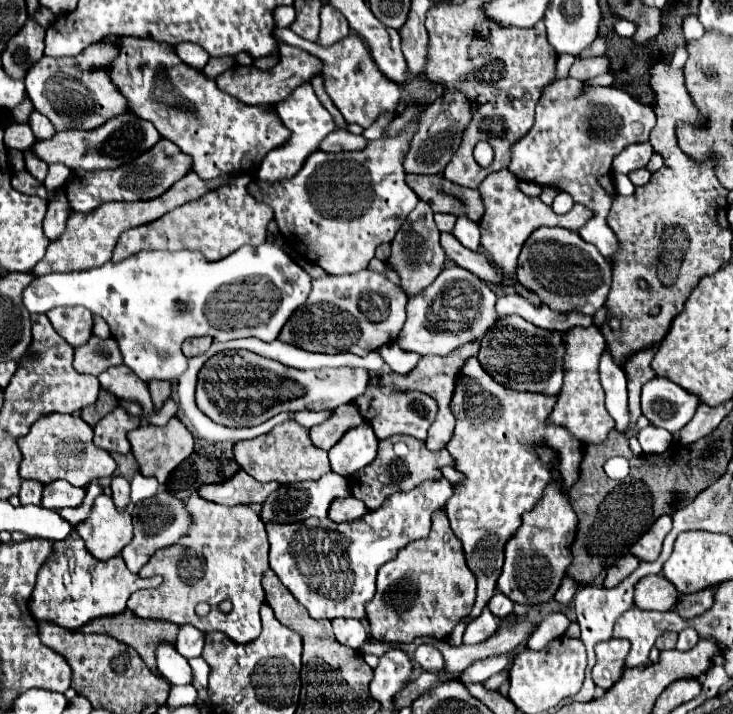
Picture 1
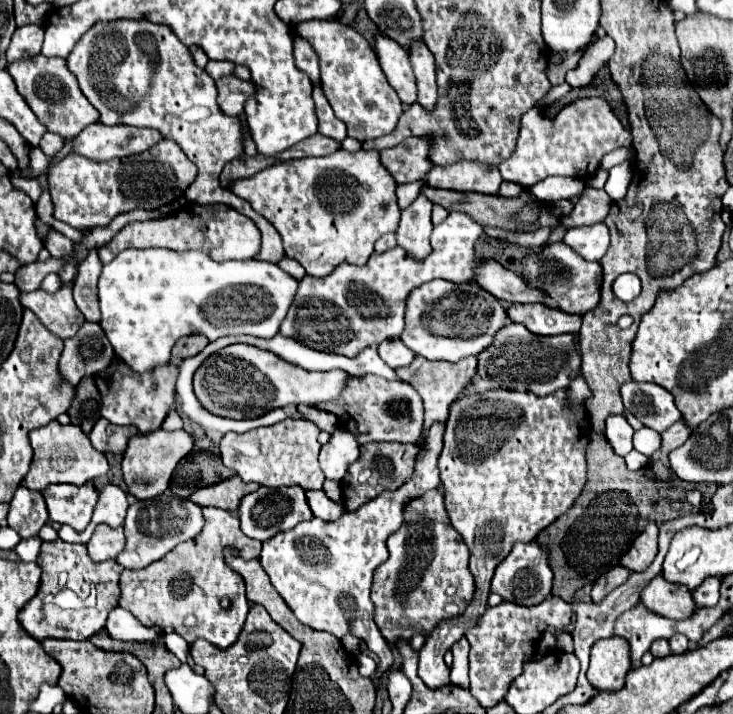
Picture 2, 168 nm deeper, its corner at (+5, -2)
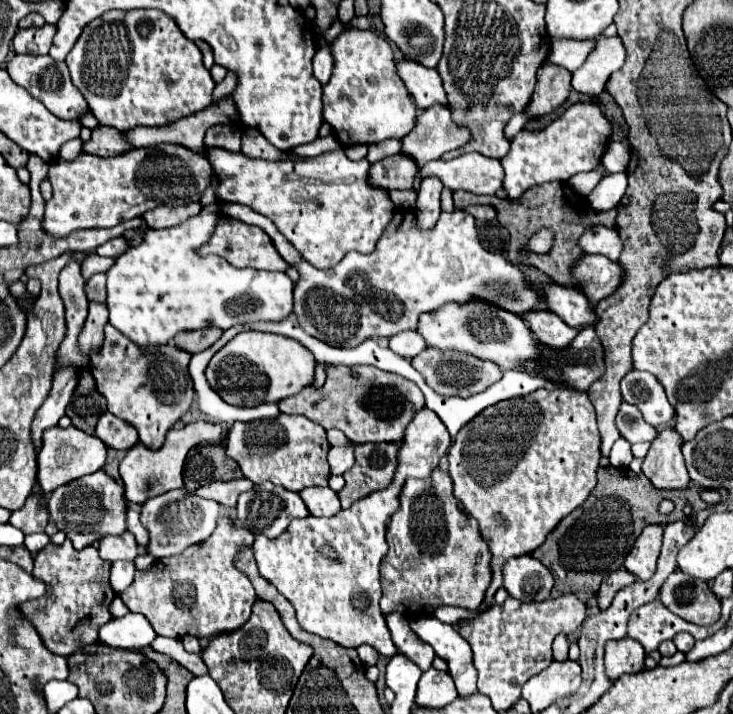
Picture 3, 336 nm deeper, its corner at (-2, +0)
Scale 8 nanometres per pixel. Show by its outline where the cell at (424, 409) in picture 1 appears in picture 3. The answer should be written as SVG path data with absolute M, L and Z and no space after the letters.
M337 366L327 368L327 380L321 390L305 388L297 396L279 402L283 414L301 414L325 430L337 428L355 444L361 442L401 442L413 416L425 408L425 396L417 384L403 376L383 372L373 366Z

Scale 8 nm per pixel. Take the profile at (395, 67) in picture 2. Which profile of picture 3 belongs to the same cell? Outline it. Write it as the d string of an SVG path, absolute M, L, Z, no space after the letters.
M403 58L397 60L397 74L401 76L407 92L413 96L419 108L429 108L431 104L447 104L447 96L437 70Z

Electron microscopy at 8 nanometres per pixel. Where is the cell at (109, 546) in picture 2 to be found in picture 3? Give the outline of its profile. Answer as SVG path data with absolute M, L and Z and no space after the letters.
M131 532L109 534L99 540L99 554L107 562L115 560L133 560L139 554L139 546Z

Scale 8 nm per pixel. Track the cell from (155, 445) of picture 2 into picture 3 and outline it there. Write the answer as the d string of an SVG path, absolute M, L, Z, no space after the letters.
M191 422L183 430L171 428L167 432L167 438L159 450L151 450L145 444L135 444L127 456L121 460L119 472L125 484L125 498L129 502L143 504L147 498L165 494L167 490L181 488L183 486L183 464L191 448L199 444L219 444L221 442L221 426L219 424L209 424L209 422Z

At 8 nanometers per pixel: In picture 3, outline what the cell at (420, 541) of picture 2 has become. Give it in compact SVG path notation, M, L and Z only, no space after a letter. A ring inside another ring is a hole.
M439 468L433 472L429 480L413 480L409 478L401 492L401 508L395 512L387 526L387 544L389 552L381 562L381 610L385 616L391 612L399 612L403 618L413 620L421 616L433 616L437 606L461 606L471 612L477 612L485 590L491 582L489 568L489 548L485 540L479 536L477 522L463 510L459 510L459 502L453 496L453 484L449 474ZM395 540L401 546L401 552L395 552Z

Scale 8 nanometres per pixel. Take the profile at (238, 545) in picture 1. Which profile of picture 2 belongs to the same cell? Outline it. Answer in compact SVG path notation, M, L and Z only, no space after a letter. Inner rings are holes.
M204 508L204 518L206 526L194 540L180 544L166 554L166 558L160 558L142 570L124 570L120 576L122 592L118 604L160 634L176 632L188 644L204 638L218 648L228 648L234 644L246 622L248 600L242 576L224 562L224 548L232 546L238 548L242 556L258 558L262 542L246 538L240 530L238 518L226 510ZM222 598L232 600L230 610L220 606Z

